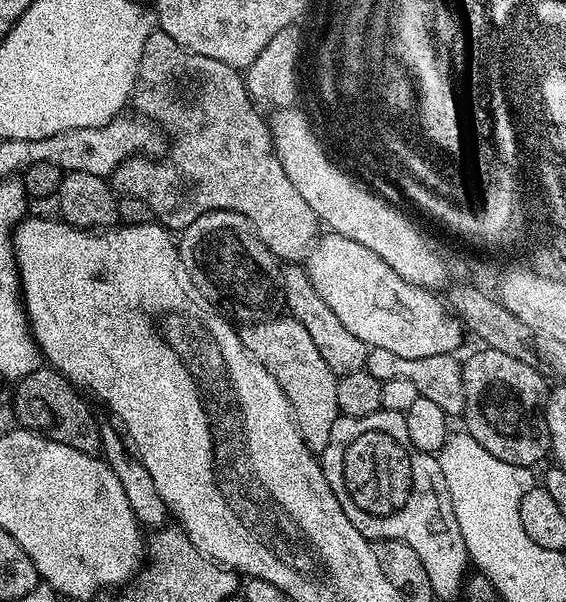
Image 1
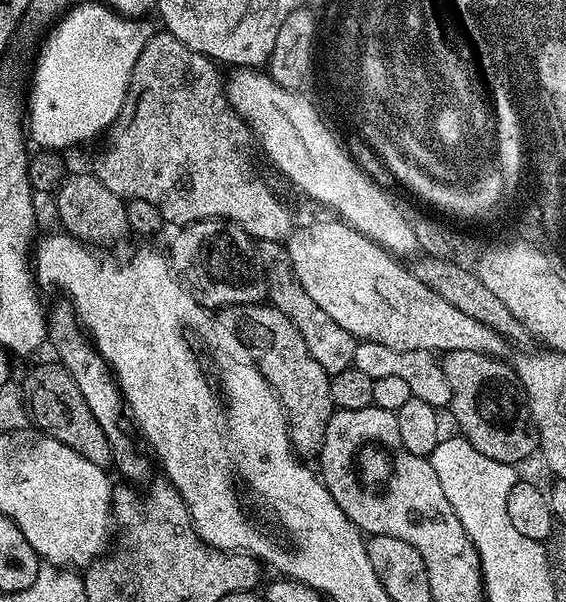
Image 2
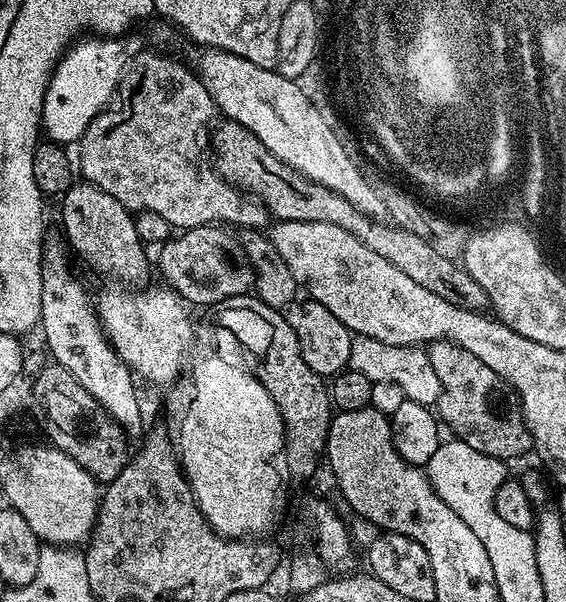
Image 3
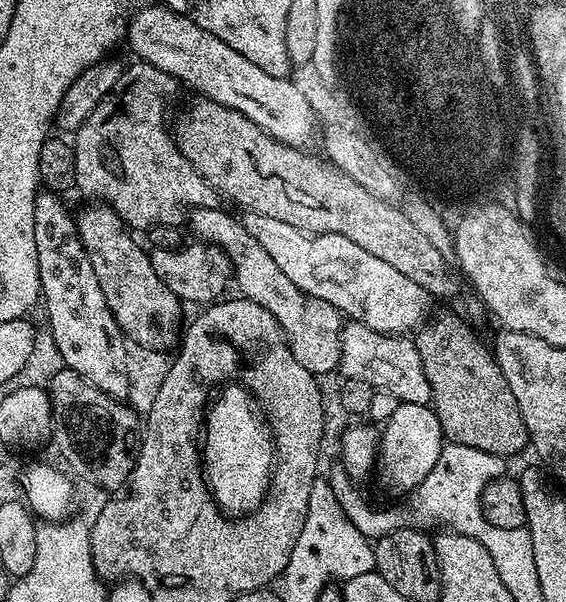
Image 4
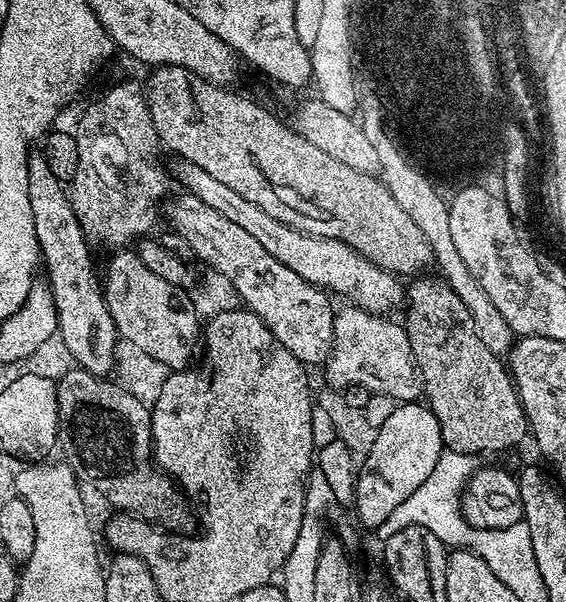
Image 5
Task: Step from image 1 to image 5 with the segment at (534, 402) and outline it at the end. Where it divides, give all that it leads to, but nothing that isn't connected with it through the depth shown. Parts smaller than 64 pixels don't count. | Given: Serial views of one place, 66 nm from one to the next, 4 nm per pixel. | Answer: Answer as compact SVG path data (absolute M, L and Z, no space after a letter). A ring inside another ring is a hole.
M424 274L419 278L413 279L406 288L406 308L408 304L408 317L402 320L406 334L410 338L410 350L412 356L416 359L416 371L420 374L420 383L422 385L422 396L429 408L431 408L434 418L438 418L438 426L440 433L444 439L444 447L449 452L457 452L458 454L470 454L477 458L483 457L483 452L504 452L507 448L516 448L523 442L524 436L529 435L528 415L524 413L524 405L520 402L520 395L516 392L516 386L512 383L512 377L509 369L506 367L505 361L494 355L490 350L486 350L486 345L482 342L482 338L478 338L478 330L474 330L474 318L470 318L470 310L466 310L462 298L458 298L458 294L450 287L447 280L437 278L432 274Z

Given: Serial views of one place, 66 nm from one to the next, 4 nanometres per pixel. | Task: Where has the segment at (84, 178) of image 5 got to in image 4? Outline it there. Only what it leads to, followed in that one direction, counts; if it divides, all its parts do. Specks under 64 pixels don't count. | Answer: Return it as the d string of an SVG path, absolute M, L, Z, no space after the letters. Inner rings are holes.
M132 62L120 73L118 82L94 106L94 110L75 129L74 170L77 189L81 188L93 201L106 204L124 220L129 229L147 230L156 224L179 227L187 221L196 208L214 208L220 196L196 170L193 164L178 150L176 137L170 131L170 120L164 117L168 99L178 89L176 77L143 62Z

